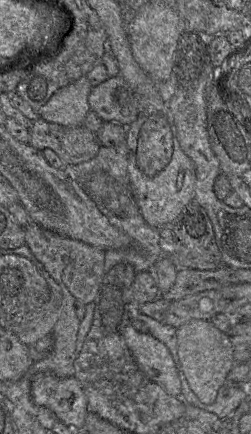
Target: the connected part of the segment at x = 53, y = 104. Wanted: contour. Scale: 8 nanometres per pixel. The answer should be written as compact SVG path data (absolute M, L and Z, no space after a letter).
M85 76L61 87L40 108L39 117L65 127L83 125L90 111L88 96L91 88Z

